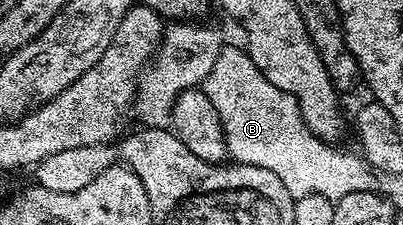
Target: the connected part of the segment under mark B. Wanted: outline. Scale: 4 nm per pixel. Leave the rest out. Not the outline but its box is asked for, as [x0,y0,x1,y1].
[204,46,377,202]

